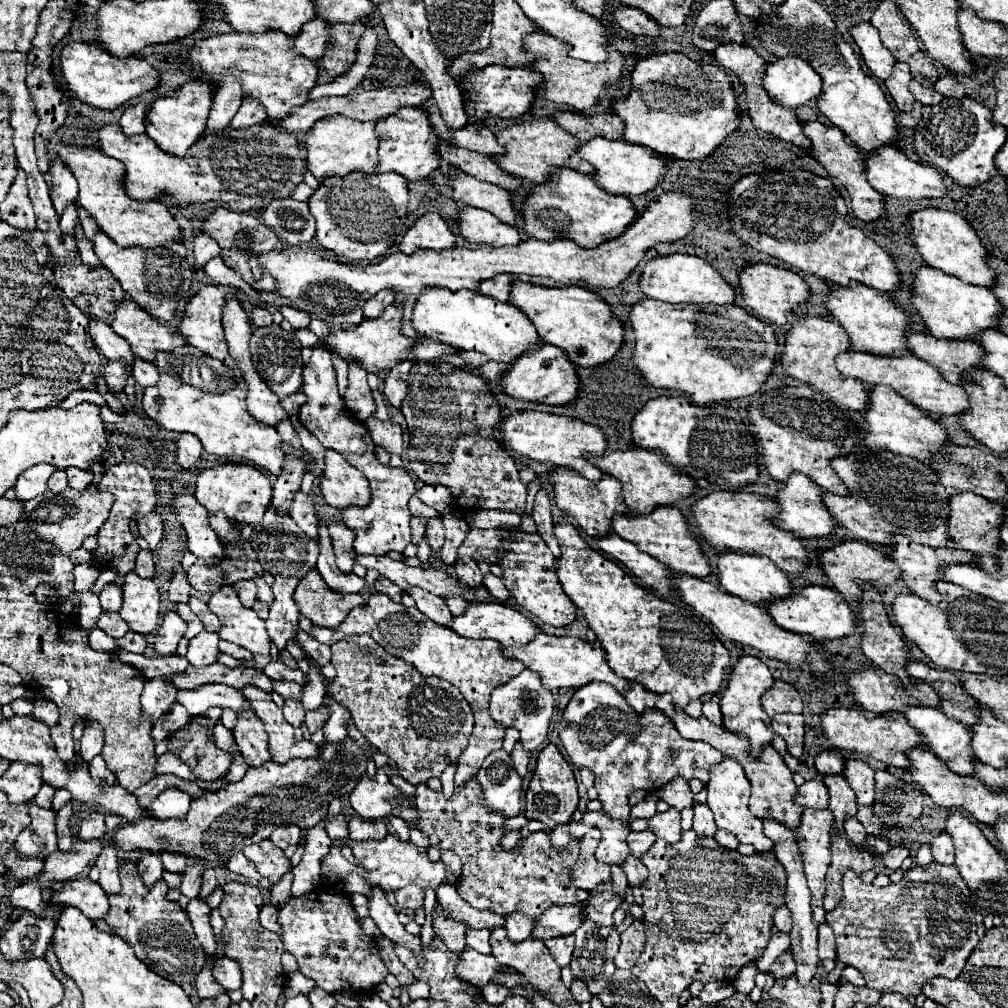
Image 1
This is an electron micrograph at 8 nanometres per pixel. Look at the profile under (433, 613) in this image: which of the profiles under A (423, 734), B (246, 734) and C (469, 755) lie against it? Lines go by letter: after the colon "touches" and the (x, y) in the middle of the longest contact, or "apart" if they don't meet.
A: apart
B: apart
C: touches (430, 618)

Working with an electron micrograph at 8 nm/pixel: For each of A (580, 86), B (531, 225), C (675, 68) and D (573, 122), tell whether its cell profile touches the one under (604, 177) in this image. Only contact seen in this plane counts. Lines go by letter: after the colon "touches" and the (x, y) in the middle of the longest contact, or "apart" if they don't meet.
A: apart
B: touches (603, 188)
C: touches (645, 146)
D: touches (603, 138)

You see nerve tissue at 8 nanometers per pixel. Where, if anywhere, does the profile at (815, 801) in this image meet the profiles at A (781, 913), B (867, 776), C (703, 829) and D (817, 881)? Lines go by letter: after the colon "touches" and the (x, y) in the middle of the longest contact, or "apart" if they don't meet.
A: apart
B: apart
C: apart
D: touches (816, 809)

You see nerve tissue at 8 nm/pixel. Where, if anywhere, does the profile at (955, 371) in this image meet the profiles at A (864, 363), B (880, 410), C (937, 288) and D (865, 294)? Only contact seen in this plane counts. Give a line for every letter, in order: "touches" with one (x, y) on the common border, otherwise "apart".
A: touches (935, 368)
B: apart
C: touches (948, 338)
D: touches (906, 341)

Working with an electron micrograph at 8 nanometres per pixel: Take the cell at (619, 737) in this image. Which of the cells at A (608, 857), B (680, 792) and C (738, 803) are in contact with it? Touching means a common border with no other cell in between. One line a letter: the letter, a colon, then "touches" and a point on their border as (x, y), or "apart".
A: touches (613, 818)
B: touches (672, 780)
C: touches (711, 767)

